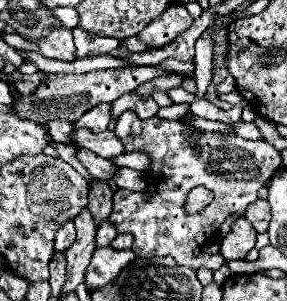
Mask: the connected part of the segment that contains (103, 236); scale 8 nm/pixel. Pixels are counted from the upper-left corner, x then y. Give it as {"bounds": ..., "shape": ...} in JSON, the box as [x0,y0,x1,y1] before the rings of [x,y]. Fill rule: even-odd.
{"bounds":[96,221,118,247],"shape":[[[104,221],[104,223],[98,227],[96,247],[108,247],[116,235],[118,235],[118,233],[116,233],[116,229],[110,225],[110,221]]]}

